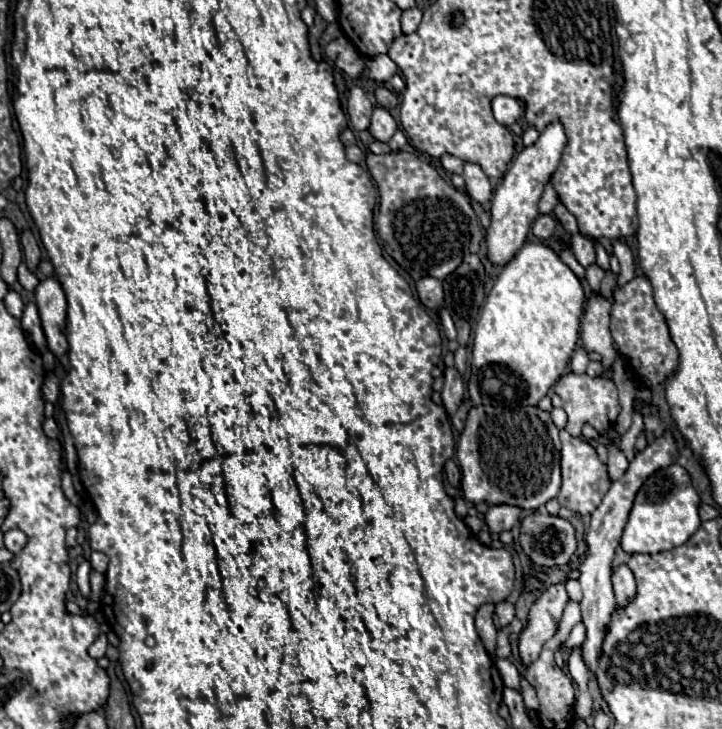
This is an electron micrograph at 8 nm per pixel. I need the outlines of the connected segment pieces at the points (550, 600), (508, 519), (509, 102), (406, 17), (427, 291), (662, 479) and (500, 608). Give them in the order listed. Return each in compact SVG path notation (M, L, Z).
M551 585L541 593L529 611L529 623L519 635L519 657L523 667L529 667L541 653L541 647L557 631L563 607L569 601L565 585Z
M491 505L485 521L493 533L501 533L505 529L513 529L513 525L519 521L521 509L515 505Z
M497 95L493 101L491 101L491 107L493 107L493 113L495 113L495 119L509 127L513 125L515 121L521 119L521 105L517 99L513 97L507 97L507 95Z
M407 9L403 11L403 17L401 17L401 27L403 27L403 33L415 33L419 23L423 19L423 11L421 9Z
M423 277L417 281L417 293L425 307L435 309L443 303L443 285L435 277Z
M671 463L649 475L649 479L639 489L633 509L629 513L621 547L627 553L661 553L683 545L701 525L699 517L701 499L691 483L687 469L679 463Z
M501 601L495 605L495 613L493 613L493 623L497 629L507 627L511 621L515 619L515 607L507 601Z

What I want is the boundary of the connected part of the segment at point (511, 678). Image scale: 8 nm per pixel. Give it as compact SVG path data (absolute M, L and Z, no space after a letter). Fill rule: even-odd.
M497 659L495 665L497 665L499 673L501 673L501 679L503 679L505 687L511 687L511 689L521 693L521 675L519 675L517 667L507 659Z

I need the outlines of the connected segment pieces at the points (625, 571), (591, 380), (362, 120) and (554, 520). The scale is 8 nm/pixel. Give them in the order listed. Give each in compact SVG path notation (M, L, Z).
M627 565L613 569L613 591L619 605L627 605L635 595L635 577Z
M567 373L555 383L555 393L563 401L563 409L565 409L567 417L569 417L565 429L573 437L581 437L581 429L583 429L585 423L589 423L597 431L605 431L607 423L615 423L615 419L617 419L617 415L621 411L617 387L613 383L613 379L607 379L607 377L589 377L589 375Z
M351 87L349 89L349 119L355 131L363 131L369 127L373 105L367 99L365 91L361 87Z
M535 511L521 521L519 539L525 555L543 567L567 565L577 547L573 525L543 511Z

